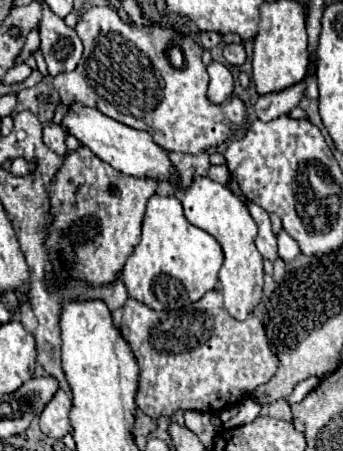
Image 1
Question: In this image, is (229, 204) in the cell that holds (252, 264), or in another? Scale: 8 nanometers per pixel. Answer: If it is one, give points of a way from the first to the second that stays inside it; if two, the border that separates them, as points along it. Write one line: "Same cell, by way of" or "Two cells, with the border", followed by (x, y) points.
Same cell, by way of (248, 272)

